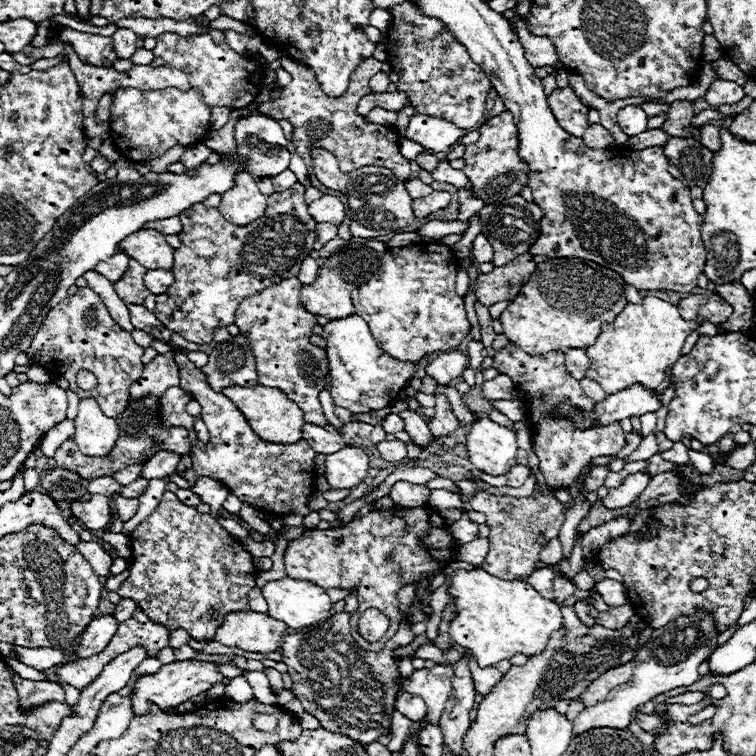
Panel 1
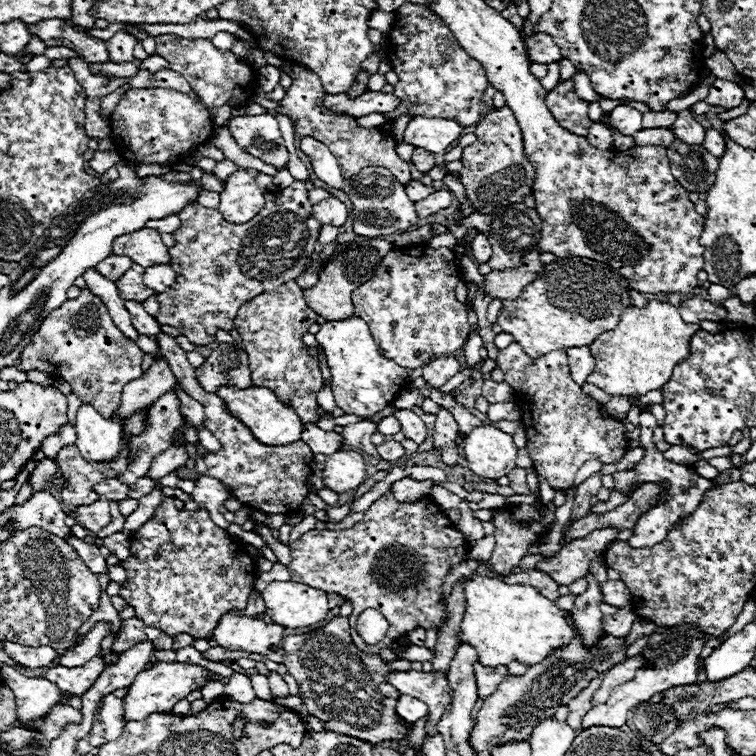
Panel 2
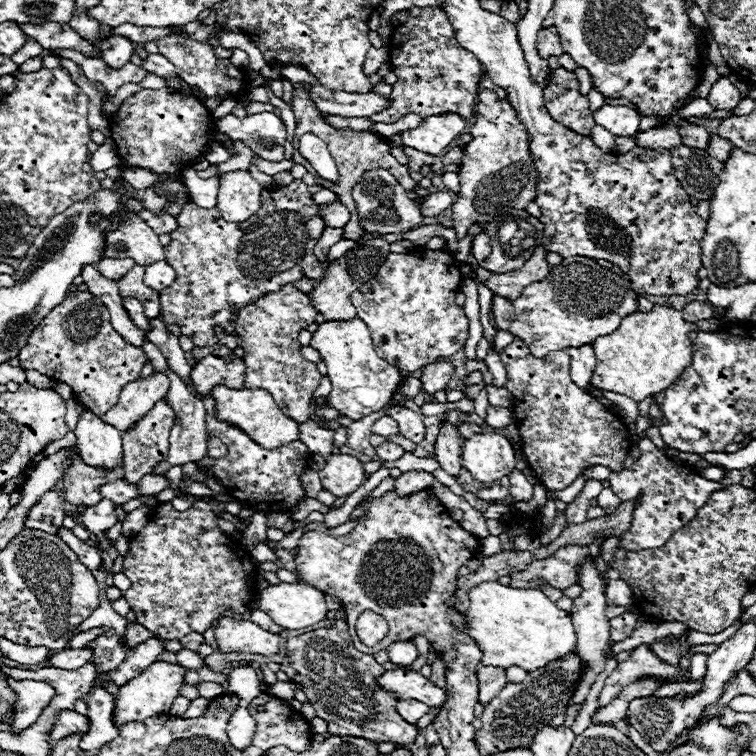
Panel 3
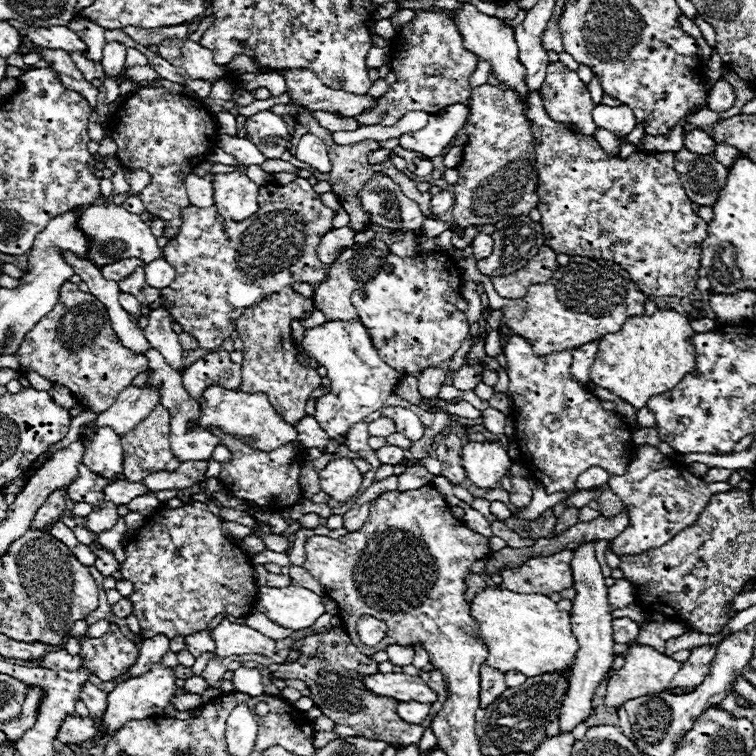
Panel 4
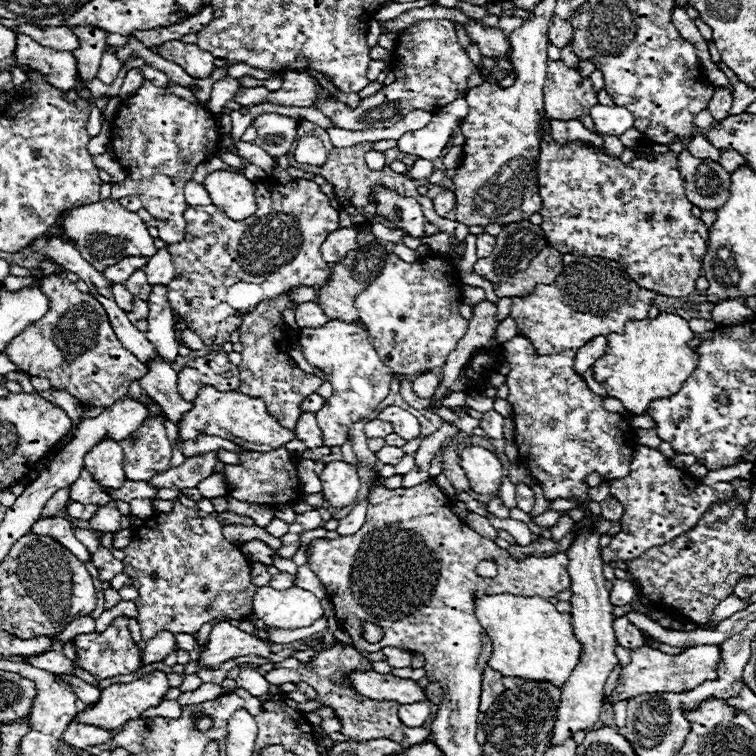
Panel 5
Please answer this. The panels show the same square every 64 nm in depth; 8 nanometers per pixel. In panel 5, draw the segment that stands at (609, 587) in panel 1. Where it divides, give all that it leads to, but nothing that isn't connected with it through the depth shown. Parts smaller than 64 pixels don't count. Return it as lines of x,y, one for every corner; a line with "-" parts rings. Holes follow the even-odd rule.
616,580
610,590
610,598
612,598
614,606
630,604
636,594
638,594
638,590
634,588
634,584
630,580

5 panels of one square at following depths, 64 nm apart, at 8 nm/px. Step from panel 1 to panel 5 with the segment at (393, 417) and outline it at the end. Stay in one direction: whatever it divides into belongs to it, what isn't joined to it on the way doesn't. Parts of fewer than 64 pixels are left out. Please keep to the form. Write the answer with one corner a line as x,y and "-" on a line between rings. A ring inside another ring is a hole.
376,418
376,420
366,422
364,434
366,434
366,438
384,438
384,436
392,434
392,426
390,426
390,422
384,422
384,420

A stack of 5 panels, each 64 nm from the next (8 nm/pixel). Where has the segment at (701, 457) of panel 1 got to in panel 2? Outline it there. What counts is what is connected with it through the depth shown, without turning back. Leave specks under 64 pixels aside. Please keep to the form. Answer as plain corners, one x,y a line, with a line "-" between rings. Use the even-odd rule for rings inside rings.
706,460
696,462
696,464
694,464
694,470
696,470
696,472
698,472
702,478
708,478
708,480
714,480
714,478
720,474
720,472
718,472
716,468
712,468
712,466
710,466

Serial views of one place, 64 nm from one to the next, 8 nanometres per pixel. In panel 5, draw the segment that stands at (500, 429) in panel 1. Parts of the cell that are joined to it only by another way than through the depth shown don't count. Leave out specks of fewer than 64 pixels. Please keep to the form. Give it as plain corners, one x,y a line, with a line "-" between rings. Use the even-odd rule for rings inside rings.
470,446
462,450
460,466
466,472
466,478
470,480
470,486
476,494
498,496
504,478
502,474
504,468
502,462
496,458
496,454
480,446

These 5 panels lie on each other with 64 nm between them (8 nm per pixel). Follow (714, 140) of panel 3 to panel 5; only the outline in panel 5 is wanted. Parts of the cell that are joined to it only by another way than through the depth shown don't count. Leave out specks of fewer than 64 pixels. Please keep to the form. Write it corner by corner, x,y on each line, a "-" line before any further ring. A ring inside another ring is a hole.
722,150
722,166
732,176
734,170
738,170
738,166
746,166
746,160
738,152
734,152
734,150

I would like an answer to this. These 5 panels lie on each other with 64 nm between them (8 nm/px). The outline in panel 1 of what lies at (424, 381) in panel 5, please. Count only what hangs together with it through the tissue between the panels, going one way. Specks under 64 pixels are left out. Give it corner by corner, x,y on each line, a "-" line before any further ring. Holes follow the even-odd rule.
452,350
438,354
424,370
426,376
436,380
436,384
448,384
452,378
460,376
466,370
466,366
468,366
466,354
462,354
460,350

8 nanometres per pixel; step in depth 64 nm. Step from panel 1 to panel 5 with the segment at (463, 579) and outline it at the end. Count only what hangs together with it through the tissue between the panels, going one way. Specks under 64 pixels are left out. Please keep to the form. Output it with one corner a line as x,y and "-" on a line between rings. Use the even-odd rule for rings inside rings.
482,596
476,602
476,618
494,646
488,666
502,676
550,682
556,688
562,688
580,660
582,644
574,636
572,616
558,612
554,604
540,596

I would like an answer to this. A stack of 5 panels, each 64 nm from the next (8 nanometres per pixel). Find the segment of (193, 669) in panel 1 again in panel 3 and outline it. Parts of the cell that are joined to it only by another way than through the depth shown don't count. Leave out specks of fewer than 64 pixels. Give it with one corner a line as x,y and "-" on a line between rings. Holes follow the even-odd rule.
154,662
154,666
144,670
138,678
120,686
118,694
114,694
116,708
114,708
112,722
116,726
122,726
122,724
132,722
132,720
142,722
144,718
150,718
156,714
168,714
182,684
184,684
184,668
182,666
168,664
168,662

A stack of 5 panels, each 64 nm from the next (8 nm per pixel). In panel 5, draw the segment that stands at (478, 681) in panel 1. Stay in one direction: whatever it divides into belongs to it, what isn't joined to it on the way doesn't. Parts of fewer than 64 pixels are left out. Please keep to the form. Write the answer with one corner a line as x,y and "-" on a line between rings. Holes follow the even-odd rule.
486,668
482,674
482,698
480,698
480,712
486,712
488,706
504,692
504,684
502,684
502,674
498,674
496,670

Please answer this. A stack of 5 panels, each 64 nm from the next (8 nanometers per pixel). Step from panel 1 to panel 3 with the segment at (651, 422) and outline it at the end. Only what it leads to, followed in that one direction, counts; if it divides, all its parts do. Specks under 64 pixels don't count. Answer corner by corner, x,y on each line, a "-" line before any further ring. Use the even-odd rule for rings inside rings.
644,438
638,444
640,458
626,470
614,474
610,472
610,488
612,492
622,498
622,500
636,500
638,496
640,502
634,506
632,514
632,526
626,530
626,534
620,534
620,548
624,550
650,550
650,548
660,548
670,540
670,536
686,526
690,520
694,520
698,508
702,508
708,500
708,496
716,490
724,490
726,486
720,482
712,482
702,478
690,468
682,468
676,462
672,462
662,450
658,450
650,438

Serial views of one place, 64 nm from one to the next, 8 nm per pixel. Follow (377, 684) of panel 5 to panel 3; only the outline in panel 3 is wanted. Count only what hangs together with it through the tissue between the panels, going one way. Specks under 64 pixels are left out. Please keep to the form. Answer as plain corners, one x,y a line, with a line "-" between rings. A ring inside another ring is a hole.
388,670
376,678
376,684
396,698
416,698
428,706
442,706
446,702
446,692
418,672

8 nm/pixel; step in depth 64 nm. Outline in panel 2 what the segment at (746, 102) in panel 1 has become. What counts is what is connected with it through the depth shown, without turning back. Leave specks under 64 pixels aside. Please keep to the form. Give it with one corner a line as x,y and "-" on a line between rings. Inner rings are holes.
699,101
690,107
690,110
696,115
709,115
709,114
720,114
725,112
727,109
722,107
714,107
707,104
705,101

